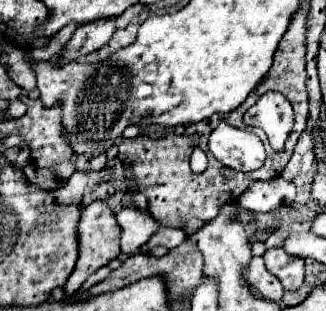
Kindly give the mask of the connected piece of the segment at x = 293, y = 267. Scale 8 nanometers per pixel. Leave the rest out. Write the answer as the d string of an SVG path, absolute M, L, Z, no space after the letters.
M282 246L264 252L266 268L282 282L286 290L296 290L304 282L304 258L286 254Z

